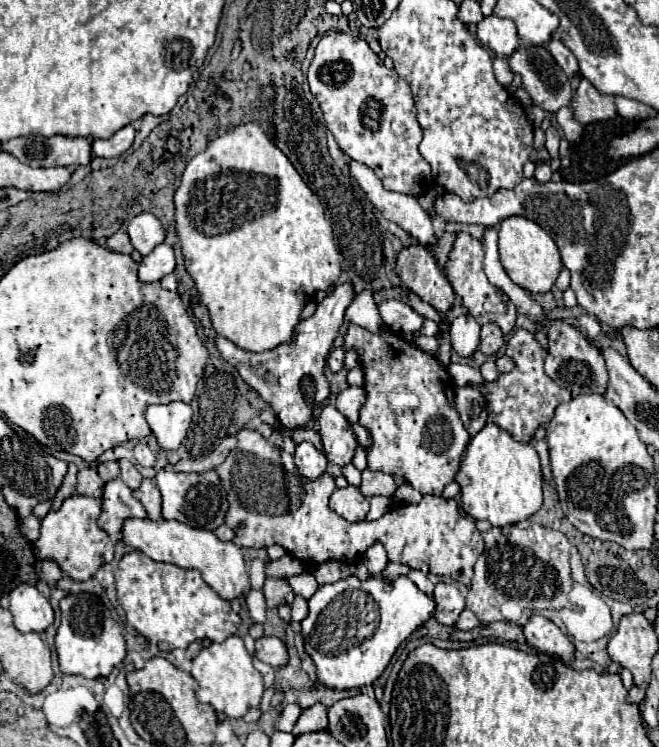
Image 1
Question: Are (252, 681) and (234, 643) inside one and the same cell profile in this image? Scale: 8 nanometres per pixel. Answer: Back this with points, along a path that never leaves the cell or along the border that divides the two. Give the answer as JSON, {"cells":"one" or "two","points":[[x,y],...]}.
{"cells":"one","points":[[233,663]]}

